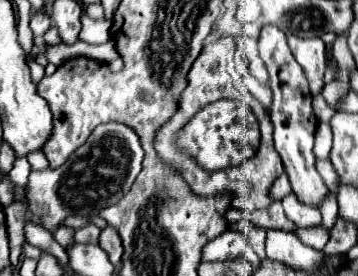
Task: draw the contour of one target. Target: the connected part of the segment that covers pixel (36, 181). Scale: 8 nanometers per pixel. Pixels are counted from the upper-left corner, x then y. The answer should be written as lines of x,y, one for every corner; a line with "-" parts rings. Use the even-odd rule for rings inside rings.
108,121
98,125
82,147
78,147
64,165
56,169
32,171
28,177
28,201
30,213
36,213
44,221
44,229
54,233
58,225
68,215
86,215
90,211
98,213
100,209
114,205
124,197
138,173
142,171
144,149
140,147
138,135
124,123

